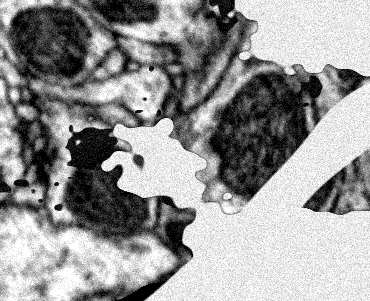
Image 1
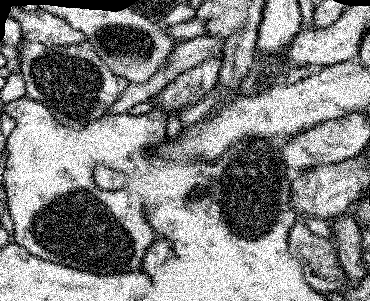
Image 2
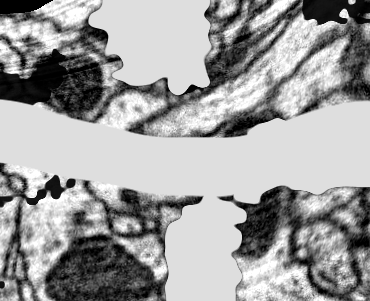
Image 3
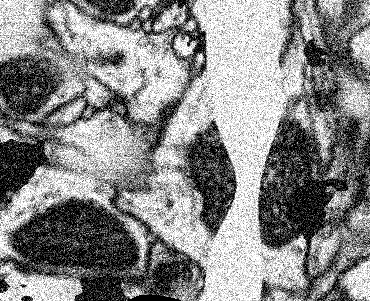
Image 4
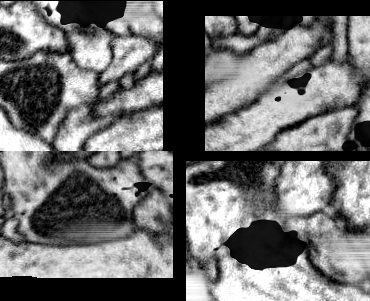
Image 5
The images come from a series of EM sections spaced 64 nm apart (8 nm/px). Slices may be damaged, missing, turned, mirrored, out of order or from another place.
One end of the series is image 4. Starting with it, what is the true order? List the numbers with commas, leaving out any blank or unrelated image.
4, 1, 2, 3, 5

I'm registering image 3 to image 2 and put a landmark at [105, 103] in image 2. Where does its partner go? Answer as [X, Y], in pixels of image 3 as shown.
[107, 86]

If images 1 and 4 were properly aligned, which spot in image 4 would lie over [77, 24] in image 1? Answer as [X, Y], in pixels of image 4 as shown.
[54, 69]

